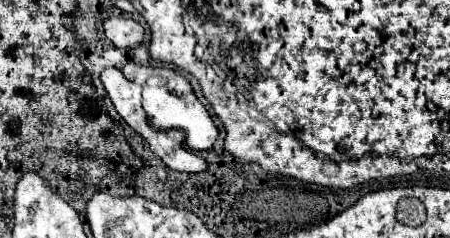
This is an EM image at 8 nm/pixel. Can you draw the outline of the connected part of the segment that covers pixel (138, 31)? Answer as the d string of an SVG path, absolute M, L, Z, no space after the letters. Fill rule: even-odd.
M112 17L104 21L104 33L114 47L136 47L142 43L144 27L130 17Z

